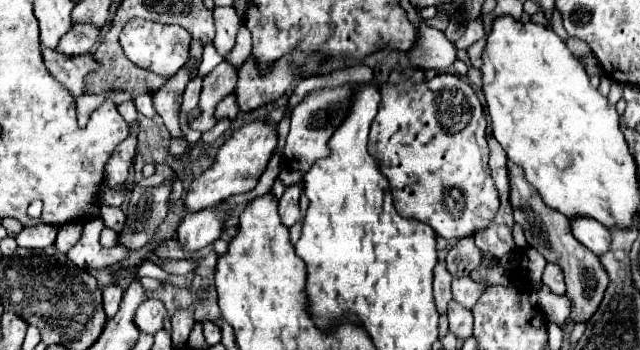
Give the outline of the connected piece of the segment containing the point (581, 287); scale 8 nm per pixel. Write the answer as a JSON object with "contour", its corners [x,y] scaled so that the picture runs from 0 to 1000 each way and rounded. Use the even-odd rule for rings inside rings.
{"contour":[[[795,460],[795,580],[802,591],[802,614],[805,614],[805,637],[814,643],[823,694],[830,706],[836,706],[852,740],[855,751],[867,751],[877,763],[877,774],[883,780],[883,803],[886,803],[886,849],[895,871],[892,883],[892,917],[895,923],[917,923],[927,894],[933,889],[945,826],[948,826],[948,780],[936,746],[936,734],[923,734],[920,711],[914,711],[914,700],[908,700],[895,666],[892,666],[892,631],[886,620],[880,620],[877,609],[870,609],[867,597],[855,591],[845,574],[845,557],[839,551],[839,540],[833,540],[833,529],[827,529],[827,517],[820,517],[817,483],[811,471],[802,471]]]}

